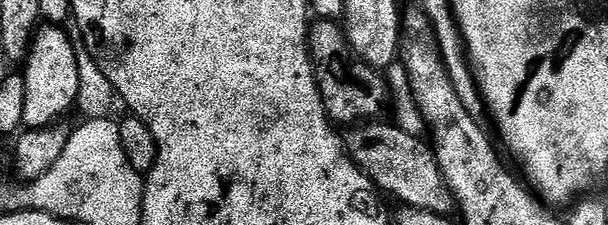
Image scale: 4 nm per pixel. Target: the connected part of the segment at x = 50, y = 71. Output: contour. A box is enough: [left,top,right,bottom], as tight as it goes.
[22,26,79,127]

